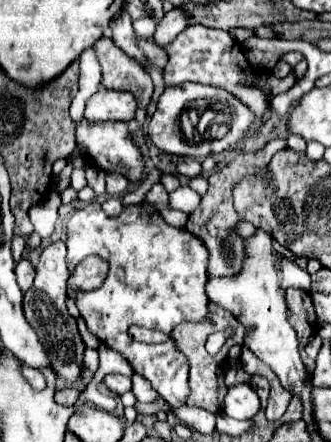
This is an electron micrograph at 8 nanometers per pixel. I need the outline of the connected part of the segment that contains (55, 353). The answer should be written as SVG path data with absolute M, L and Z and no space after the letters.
M55 241L51 245L47 245L41 253L33 287L25 293L25 299L23 299L23 309L25 309L25 317L27 317L29 325L35 329L39 341L43 343L43 347L47 351L51 369L61 379L73 383L79 379L79 375L83 371L85 343L77 331L75 317L67 311L67 305L65 305L67 277L69 277L69 269L67 269L67 261L65 261L65 243Z

